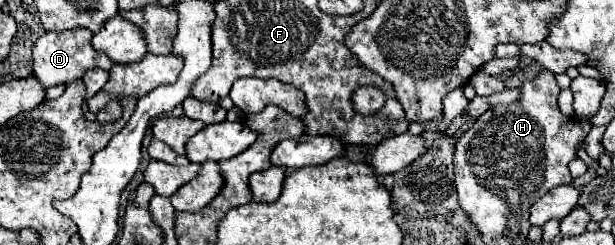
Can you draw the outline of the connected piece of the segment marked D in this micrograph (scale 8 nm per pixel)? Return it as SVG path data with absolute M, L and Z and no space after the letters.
M84 27L70 29L70 31L60 31L60 33L44 33L38 37L34 43L34 75L44 87L52 87L58 83L72 83L74 79L80 79L88 69L100 67L110 71L114 67L114 61L102 51L96 51L90 43L92 33L86 31Z

